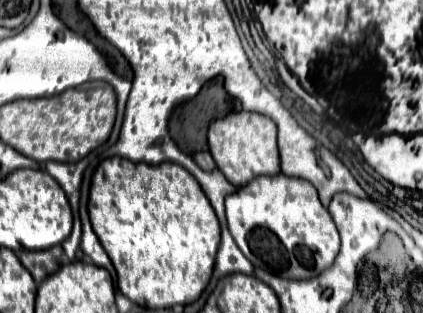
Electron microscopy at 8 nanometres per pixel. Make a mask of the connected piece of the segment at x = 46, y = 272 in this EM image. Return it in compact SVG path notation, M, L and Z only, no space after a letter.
M52 246L52 250L24 250L18 254L20 262L26 270L30 270L36 284L40 284L46 276L50 276L62 258L62 246Z

